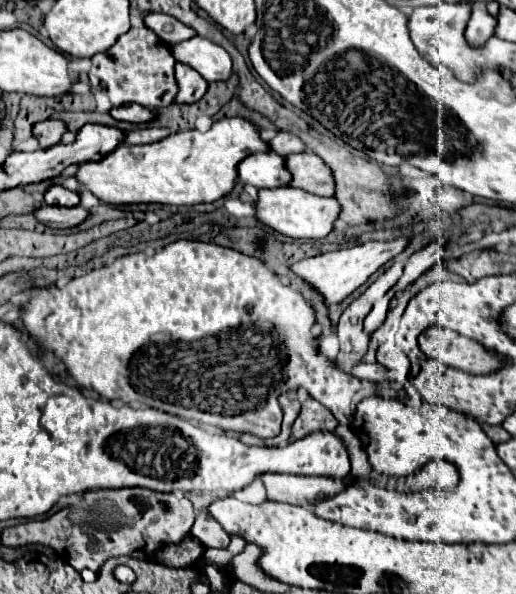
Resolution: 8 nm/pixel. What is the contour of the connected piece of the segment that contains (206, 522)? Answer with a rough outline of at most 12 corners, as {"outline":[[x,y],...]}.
{"outline":[[208,510],[196,516],[192,534],[206,548],[228,548],[230,536]]}

